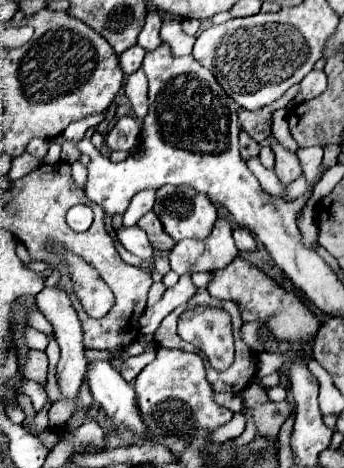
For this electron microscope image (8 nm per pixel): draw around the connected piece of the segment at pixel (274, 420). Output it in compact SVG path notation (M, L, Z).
M252 382L244 392L242 392L242 404L252 412L256 430L268 438L276 440L280 426L286 422L286 418L292 412L292 406L282 400L282 402L270 402L264 388L260 388L256 382Z

